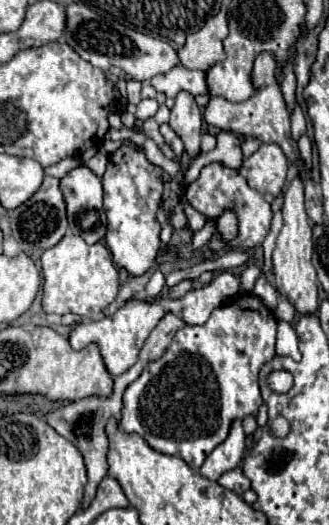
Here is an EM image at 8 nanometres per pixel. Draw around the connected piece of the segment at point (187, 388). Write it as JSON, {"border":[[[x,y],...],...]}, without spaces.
{"border":[[[251,293],[247,299],[255,301],[255,309],[243,307],[243,295],[239,295],[235,301],[217,307],[203,325],[187,325],[175,333],[173,343],[163,357],[149,361],[143,373],[125,389],[121,409],[123,431],[139,433],[153,449],[167,455],[179,455],[193,471],[199,471],[205,457],[227,439],[233,421],[259,413],[263,399],[257,375],[265,359],[275,355],[277,319],[257,295]]]}

